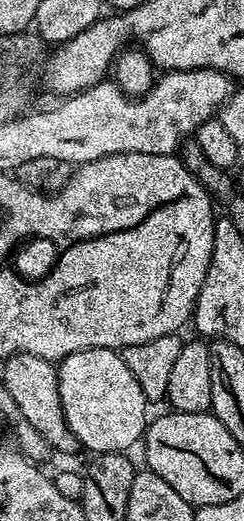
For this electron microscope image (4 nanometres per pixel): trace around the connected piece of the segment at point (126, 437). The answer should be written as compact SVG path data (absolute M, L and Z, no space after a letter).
M84 349L80 353L72 353L66 359L57 364L58 369L58 388L60 389L60 401L62 402L62 412L66 418L66 424L72 429L72 433L78 439L83 448L87 447L90 453L105 453L107 451L129 452L129 447L134 442L143 438L144 432L148 426L148 414L146 415L146 395L142 392L142 387L138 384L139 376L123 361L121 354L112 349Z

